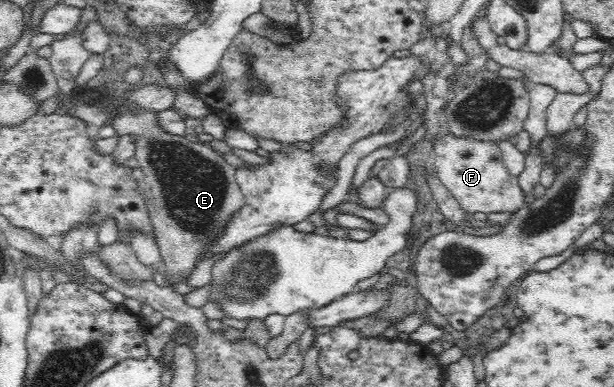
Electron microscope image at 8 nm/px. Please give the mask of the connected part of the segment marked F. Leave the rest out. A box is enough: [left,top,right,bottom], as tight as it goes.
[430,136,529,217]

